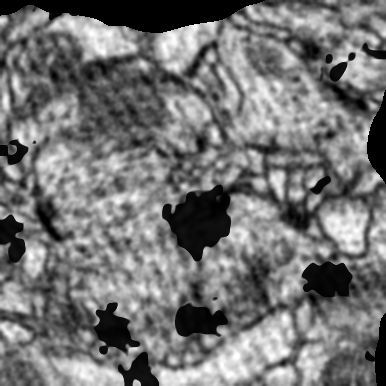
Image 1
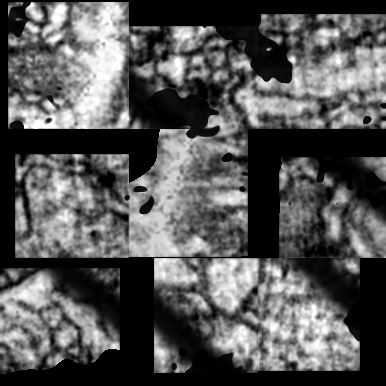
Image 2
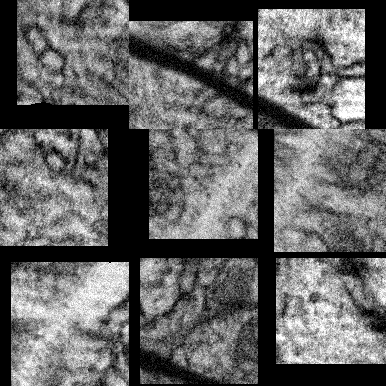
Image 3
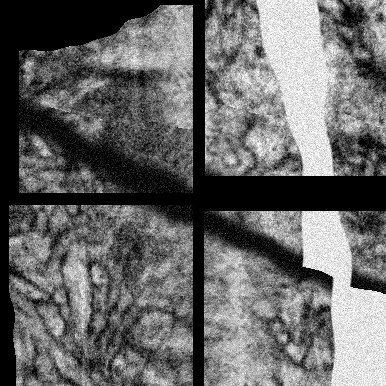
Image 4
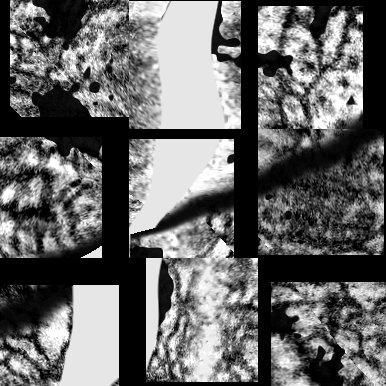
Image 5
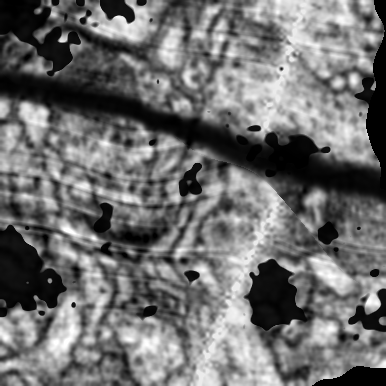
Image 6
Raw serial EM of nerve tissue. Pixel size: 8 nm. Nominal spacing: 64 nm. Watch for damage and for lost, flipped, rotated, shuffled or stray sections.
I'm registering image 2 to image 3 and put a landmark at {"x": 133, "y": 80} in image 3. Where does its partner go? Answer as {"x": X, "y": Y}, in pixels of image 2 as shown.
{"x": 287, "y": 279}

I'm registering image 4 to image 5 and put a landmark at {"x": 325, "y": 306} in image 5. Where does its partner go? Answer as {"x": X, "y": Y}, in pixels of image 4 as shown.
{"x": 302, "y": 311}

